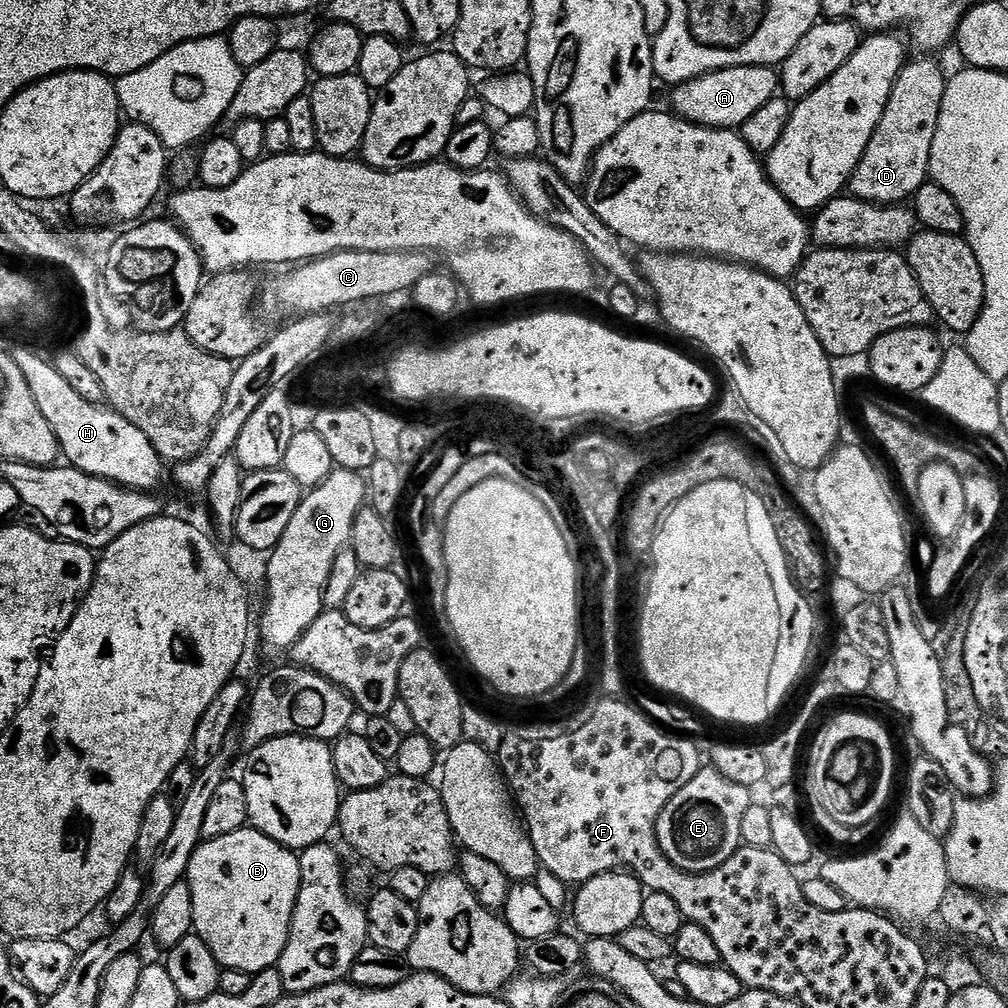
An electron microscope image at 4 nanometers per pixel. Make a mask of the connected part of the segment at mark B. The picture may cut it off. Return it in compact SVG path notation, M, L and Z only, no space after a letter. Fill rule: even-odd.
M251 826L234 830L234 834L201 842L198 850L194 850L194 858L190 858L186 879L194 894L195 935L201 936L206 946L210 946L221 969L233 968L255 974L279 965L300 893L300 858L293 849L285 848Z

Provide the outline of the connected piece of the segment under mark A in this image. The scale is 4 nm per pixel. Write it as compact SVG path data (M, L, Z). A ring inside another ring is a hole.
M734 66L726 70L711 72L688 80L684 84L677 84L671 89L671 111L681 120L688 120L692 124L700 124L704 128L739 129L750 114L755 114L761 106L766 106L770 98L778 95L778 72L769 66Z

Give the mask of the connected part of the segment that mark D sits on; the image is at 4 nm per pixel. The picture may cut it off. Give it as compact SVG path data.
M936 58L909 59L892 85L882 122L862 154L862 162L852 175L847 191L858 200L871 204L899 204L911 201L917 190L929 179L930 146L934 146L934 130L938 130L938 114L948 85Z

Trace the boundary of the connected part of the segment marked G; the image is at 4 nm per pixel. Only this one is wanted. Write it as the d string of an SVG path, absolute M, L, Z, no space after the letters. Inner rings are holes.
M337 467L320 485L311 489L301 499L298 510L294 510L294 518L290 518L290 526L286 526L286 534L282 534L278 546L273 548L267 557L267 591L263 601L264 613L260 616L260 636L266 647L287 653L298 642L298 638L302 638L302 634L310 630L310 626L319 618L321 612L325 611L326 582L330 578L338 554L351 545L354 518L360 509L365 507L369 496L369 485L361 473Z

